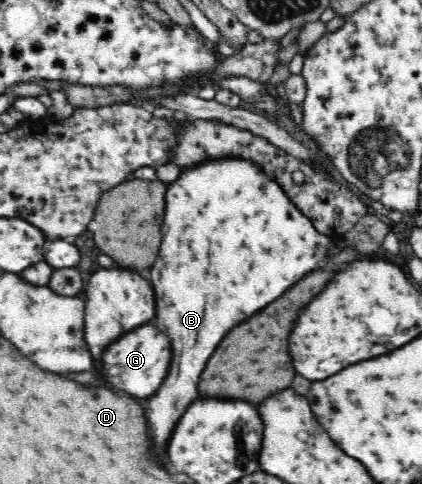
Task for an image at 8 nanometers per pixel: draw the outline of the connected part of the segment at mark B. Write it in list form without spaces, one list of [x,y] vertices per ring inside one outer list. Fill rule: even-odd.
[[[240,158],[206,160],[182,170],[174,182],[167,184],[161,228],[164,244],[161,244],[162,252],[158,253],[154,266],[150,268],[148,280],[154,289],[154,324],[170,336],[174,358],[166,382],[148,400],[144,414],[154,452],[164,466],[172,430],[178,418],[188,410],[190,402],[200,398],[198,380],[218,343],[238,323],[268,306],[274,298],[282,296],[306,274],[325,268],[334,244],[333,238],[318,232],[310,218],[298,210],[272,175]]]

